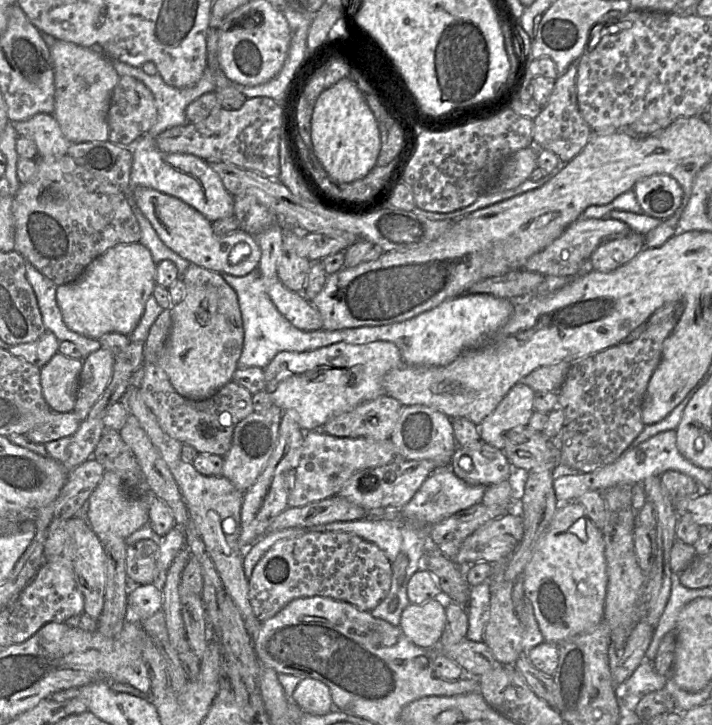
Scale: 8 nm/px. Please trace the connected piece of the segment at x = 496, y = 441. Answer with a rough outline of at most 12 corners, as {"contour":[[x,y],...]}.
{"contour":[[514,384],[479,424],[479,436],[503,450],[508,431],[525,426],[534,391]]}

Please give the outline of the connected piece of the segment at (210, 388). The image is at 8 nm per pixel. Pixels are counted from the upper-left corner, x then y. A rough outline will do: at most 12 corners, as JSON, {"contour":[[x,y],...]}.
{"contour":[[191,263],[158,363],[181,396],[231,381],[244,340],[237,294]]}

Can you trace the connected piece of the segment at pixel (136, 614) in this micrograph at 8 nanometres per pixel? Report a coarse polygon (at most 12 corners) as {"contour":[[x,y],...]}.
{"contour":[[156,584],[133,585],[127,596],[129,614],[144,620],[162,607]]}

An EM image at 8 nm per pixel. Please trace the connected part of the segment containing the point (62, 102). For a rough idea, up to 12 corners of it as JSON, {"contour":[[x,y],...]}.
{"contour":[[55,38],[53,116],[70,143],[108,140],[120,77]]}

